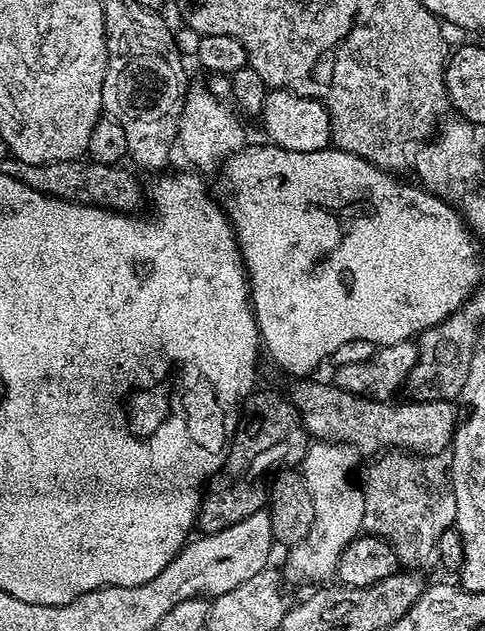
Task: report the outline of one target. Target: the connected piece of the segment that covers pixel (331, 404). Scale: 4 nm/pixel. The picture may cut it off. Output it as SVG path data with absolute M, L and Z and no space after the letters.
M302 380L292 393L292 401L298 414L302 418L302 423L307 435L311 439L324 442L346 443L356 449L359 455L377 456L383 452L392 450L404 450L415 454L425 454L427 456L438 456L453 443L454 431L457 430L460 421L460 410L453 401L444 402L420 402L409 400L402 402L399 406L393 406L393 401L375 401L361 394L344 392L339 386L326 382L310 382L314 380Z

